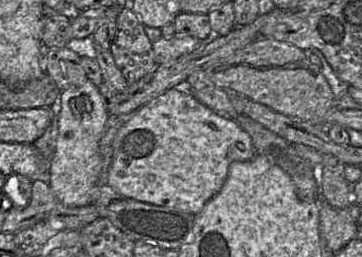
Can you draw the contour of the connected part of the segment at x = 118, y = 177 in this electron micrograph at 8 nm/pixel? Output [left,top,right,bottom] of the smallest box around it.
[109,87,256,215]

